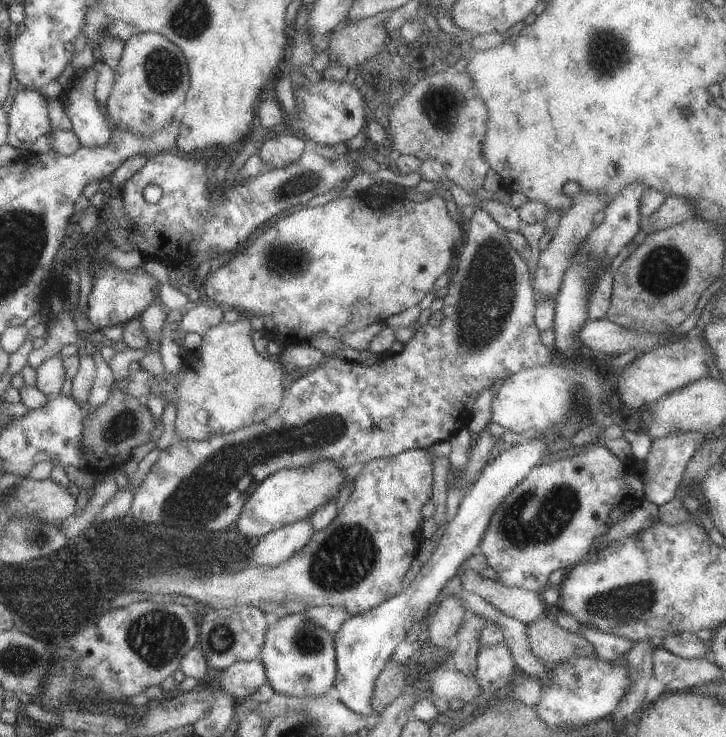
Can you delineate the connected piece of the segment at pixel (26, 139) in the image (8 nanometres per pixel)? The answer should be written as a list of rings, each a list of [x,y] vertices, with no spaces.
[[[19,90],[13,98],[11,110],[7,114],[7,144],[21,148],[27,154],[27,148],[41,136],[47,136],[51,130],[45,100],[39,92]]]

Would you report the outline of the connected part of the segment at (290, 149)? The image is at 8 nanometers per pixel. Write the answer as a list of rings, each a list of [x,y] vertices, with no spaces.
[[[273,136],[261,144],[257,156],[263,162],[269,162],[273,168],[285,168],[287,164],[295,162],[305,152],[305,142],[297,136]]]

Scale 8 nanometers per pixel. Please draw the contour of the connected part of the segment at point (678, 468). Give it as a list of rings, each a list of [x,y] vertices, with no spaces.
[[[701,432],[669,434],[665,438],[651,440],[651,448],[649,448],[649,454],[647,454],[645,466],[643,466],[643,478],[641,478],[643,498],[641,500],[647,500],[647,502],[655,504],[657,508],[661,508],[671,498],[675,498],[675,488],[681,484],[683,472],[685,472],[689,460],[693,458],[693,454],[701,448],[703,440],[705,440],[705,434],[701,434]]]

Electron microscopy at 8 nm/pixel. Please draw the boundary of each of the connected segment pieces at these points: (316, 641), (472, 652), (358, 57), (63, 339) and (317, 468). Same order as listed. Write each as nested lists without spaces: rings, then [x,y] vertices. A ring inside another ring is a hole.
[[[305,612],[279,616],[275,624],[267,624],[263,648],[259,652],[259,662],[263,664],[267,684],[275,690],[275,694],[293,698],[317,698],[329,694],[337,674],[333,642],[333,634],[315,626]]]
[[[465,616],[463,626],[457,632],[457,648],[449,658],[449,668],[465,678],[475,676],[477,652],[479,652],[479,632],[485,628],[487,620],[481,616]]]
[[[377,14],[361,20],[345,18],[343,24],[327,36],[329,46],[325,52],[329,56],[329,64],[335,62],[341,68],[351,70],[379,54],[389,40],[389,36],[383,32],[387,18],[389,14]]]
[[[57,314],[57,324],[53,328],[49,328],[49,334],[47,338],[43,340],[43,346],[39,348],[33,348],[27,352],[27,358],[25,358],[25,366],[37,370],[45,360],[53,358],[63,346],[71,344],[73,340],[77,340],[77,334],[75,334],[75,322],[67,316],[67,314]]]
[[[317,462],[307,468],[295,468],[295,470],[279,470],[269,478],[265,478],[263,482],[259,482],[259,486],[243,502],[243,508],[239,510],[239,516],[231,526],[235,526],[241,536],[261,540],[269,532],[275,532],[285,524],[307,520],[327,500],[337,498],[343,480],[345,474],[341,474],[341,470],[337,470],[333,462]]]

